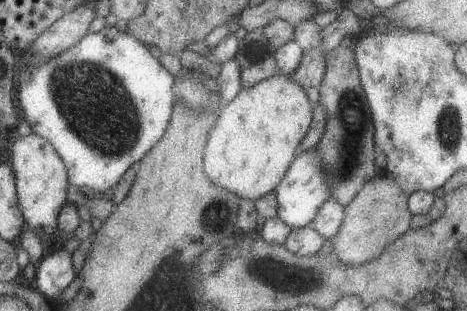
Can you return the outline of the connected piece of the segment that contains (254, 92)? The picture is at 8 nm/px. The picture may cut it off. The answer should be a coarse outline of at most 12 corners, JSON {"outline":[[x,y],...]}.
{"outline":[[279,73],[224,103],[210,178],[258,201],[287,178],[313,122]]}

